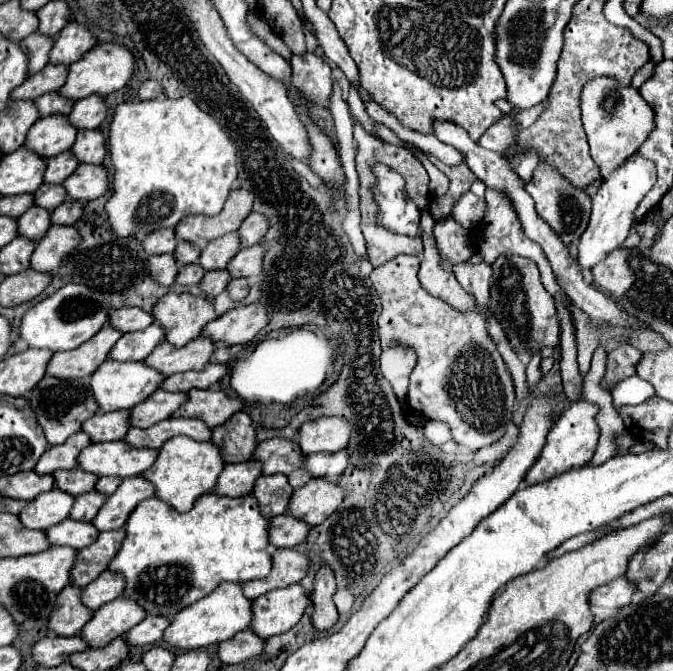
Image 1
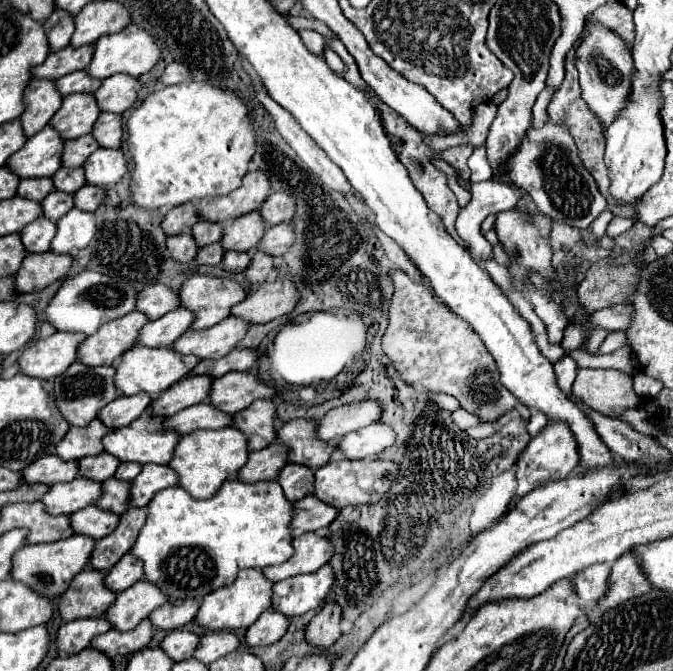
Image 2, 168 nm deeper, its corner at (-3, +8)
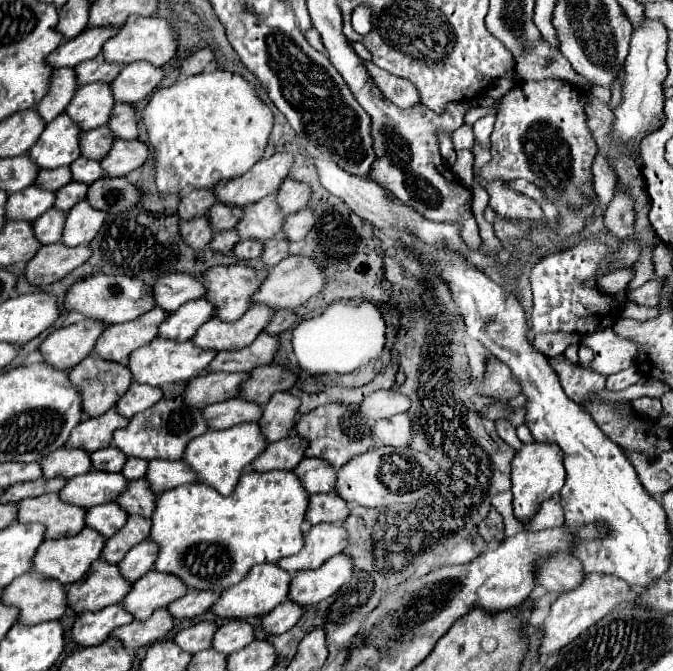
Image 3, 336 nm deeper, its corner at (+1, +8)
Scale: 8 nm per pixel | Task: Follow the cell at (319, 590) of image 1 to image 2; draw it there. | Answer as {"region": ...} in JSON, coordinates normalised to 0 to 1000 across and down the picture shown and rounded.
{"region":[[[484,900],[455,933],[455,957],[470,966],[490,966],[505,951],[505,906]]]}

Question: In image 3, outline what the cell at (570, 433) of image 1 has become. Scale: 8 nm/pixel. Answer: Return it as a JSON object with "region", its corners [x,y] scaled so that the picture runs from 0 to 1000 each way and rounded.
{"region":[[[788,659],[776,662],[761,686],[761,736],[764,736],[764,766],[770,775],[782,778],[808,745],[829,736],[838,724],[838,692],[835,692],[835,671],[823,665],[823,659]]]}

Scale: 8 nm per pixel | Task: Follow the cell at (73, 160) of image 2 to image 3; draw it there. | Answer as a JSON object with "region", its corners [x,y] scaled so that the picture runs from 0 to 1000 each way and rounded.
{"region":[[[158,188],[122,197],[122,206],[119,206],[119,232],[152,238],[158,232],[158,227],[163,224],[166,212],[169,212],[166,197]]]}

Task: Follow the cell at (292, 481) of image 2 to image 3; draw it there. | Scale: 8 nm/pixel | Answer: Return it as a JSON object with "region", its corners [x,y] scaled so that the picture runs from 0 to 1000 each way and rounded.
{"region":[[[452,683],[437,697],[437,706],[449,718],[449,724],[458,730],[458,736],[493,733],[496,730],[499,700],[487,689],[475,686],[475,683]]]}

